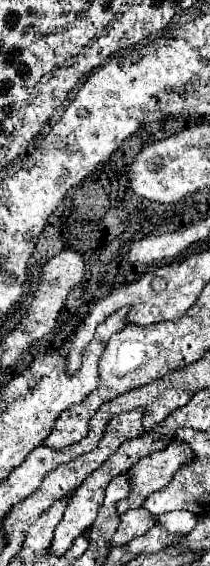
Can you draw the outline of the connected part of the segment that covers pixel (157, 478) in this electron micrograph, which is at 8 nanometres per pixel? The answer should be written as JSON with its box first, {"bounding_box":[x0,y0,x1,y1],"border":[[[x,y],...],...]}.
{"bounding_box":[116,439,194,515],"border":[[[176,439],[166,449],[156,451],[156,453],[144,457],[142,461],[138,461],[138,465],[134,465],[134,469],[128,471],[132,491],[124,501],[120,501],[116,505],[118,513],[122,515],[128,509],[142,507],[150,493],[166,487],[172,481],[174,473],[192,459],[194,459],[192,449],[186,443]]]}

